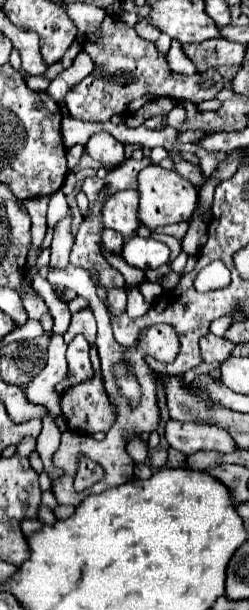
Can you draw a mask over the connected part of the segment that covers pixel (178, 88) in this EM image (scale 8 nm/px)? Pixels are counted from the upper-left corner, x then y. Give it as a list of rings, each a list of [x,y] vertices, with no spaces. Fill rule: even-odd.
[[[106,16],[96,34],[86,38],[84,52],[96,62],[96,70],[84,78],[74,90],[66,94],[66,106],[72,118],[82,122],[108,122],[114,114],[132,116],[146,102],[168,96],[172,100],[188,100],[202,102],[208,98],[216,98],[216,94],[224,88],[224,78],[216,68],[200,74],[178,74],[168,66],[166,54],[158,52],[154,42],[148,42],[136,34],[134,28],[126,26],[120,16]],[[202,80],[216,80],[216,86],[210,90],[200,90],[198,84]]]

